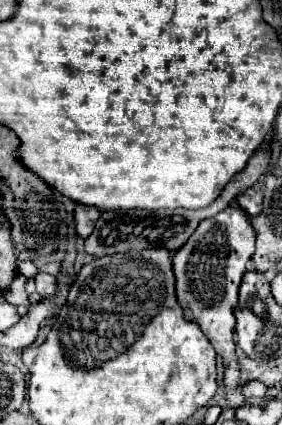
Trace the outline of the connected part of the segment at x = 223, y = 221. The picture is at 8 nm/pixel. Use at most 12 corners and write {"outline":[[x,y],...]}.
{"outline":[[245,209],[201,221],[173,255],[177,299],[239,391],[233,309],[255,253]]}

